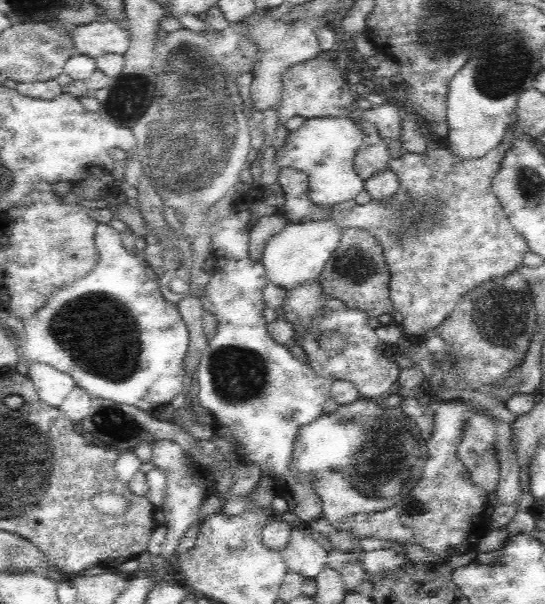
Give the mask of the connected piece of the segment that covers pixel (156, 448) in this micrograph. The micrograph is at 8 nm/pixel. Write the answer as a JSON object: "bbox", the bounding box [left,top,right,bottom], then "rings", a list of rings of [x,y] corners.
{"bbox":[150,439,215,560],"rings":[[[169,439],[154,441],[152,445],[152,456],[150,462],[155,468],[167,472],[167,489],[163,497],[161,509],[164,512],[164,522],[167,531],[162,541],[162,550],[160,555],[167,560],[174,560],[177,556],[176,549],[180,544],[181,537],[185,531],[201,521],[200,507],[202,501],[207,496],[213,496],[215,493],[215,476],[207,465],[203,465],[193,459],[193,456],[187,455],[181,446]]]}

